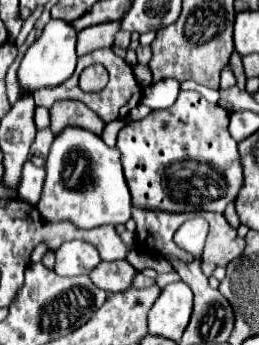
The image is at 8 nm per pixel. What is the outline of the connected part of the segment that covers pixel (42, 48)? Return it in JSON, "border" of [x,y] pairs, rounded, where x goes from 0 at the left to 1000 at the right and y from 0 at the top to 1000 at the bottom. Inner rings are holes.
{"border":[[[197,52],[189,70],[166,81],[151,116],[135,116],[135,128],[104,145],[81,191],[73,191],[73,249],[81,261],[143,261],[143,255],[166,255],[166,249],[220,249],[236,238],[251,238],[282,203],[290,203],[290,186],[297,186],[297,87],[282,81],[274,64],[259,58],[212,58]]]}

